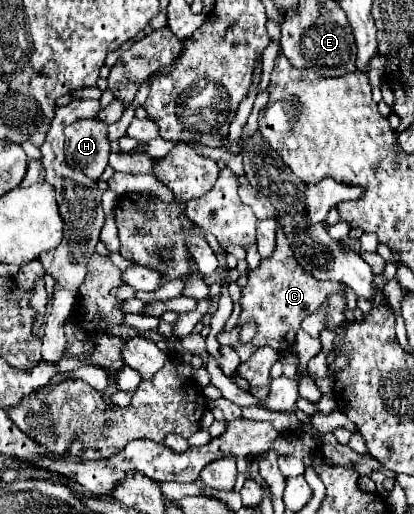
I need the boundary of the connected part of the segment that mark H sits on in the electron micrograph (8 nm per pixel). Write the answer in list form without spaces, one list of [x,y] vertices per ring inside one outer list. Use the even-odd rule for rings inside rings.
[[[81,119],[65,129],[65,157],[71,167],[83,169],[91,179],[99,179],[109,161],[107,125],[97,119]]]

